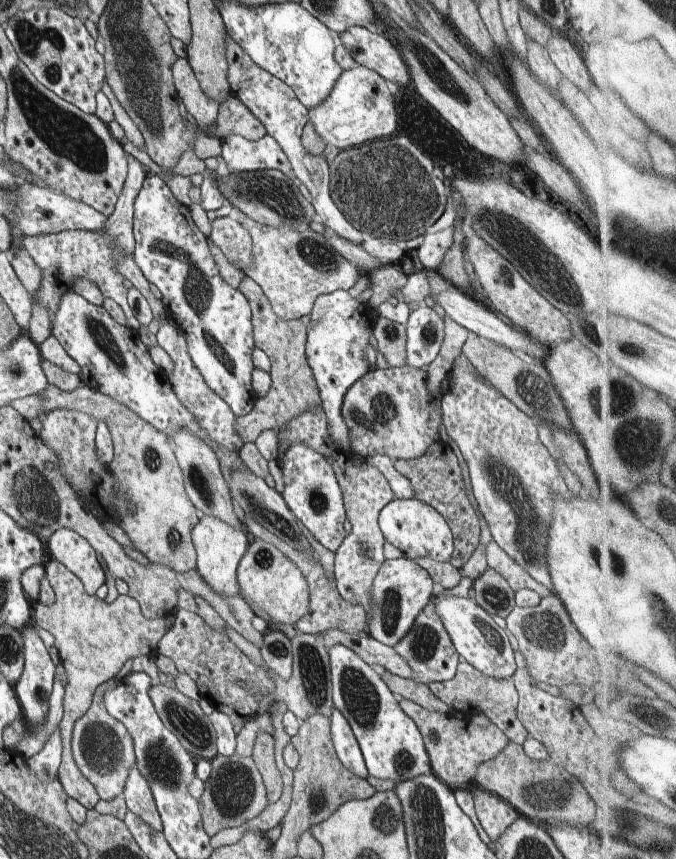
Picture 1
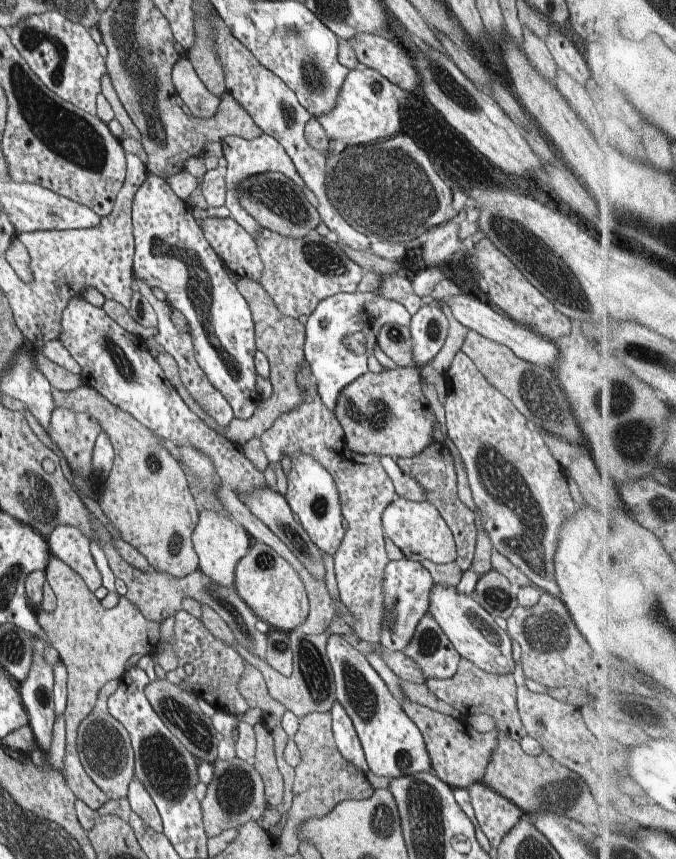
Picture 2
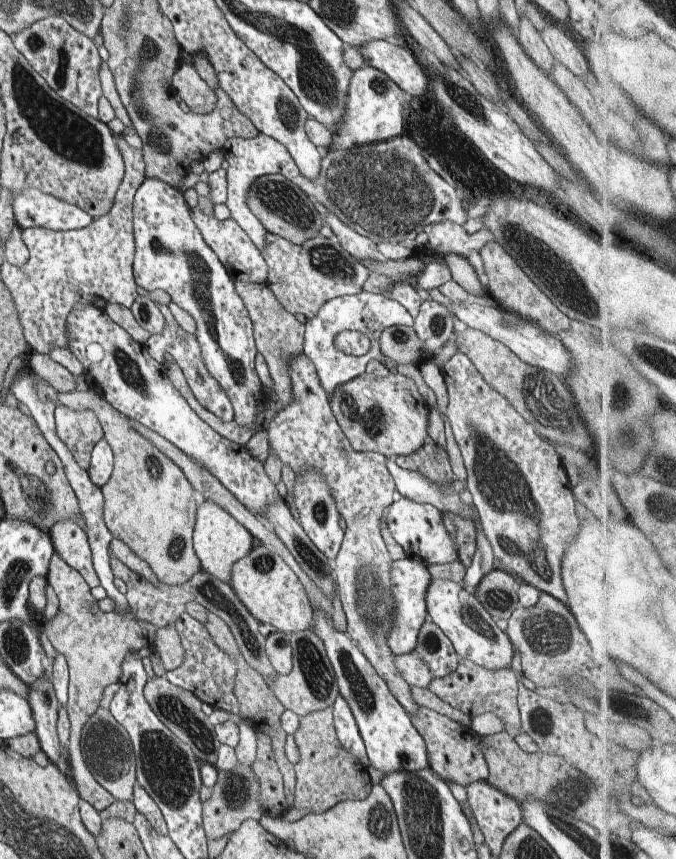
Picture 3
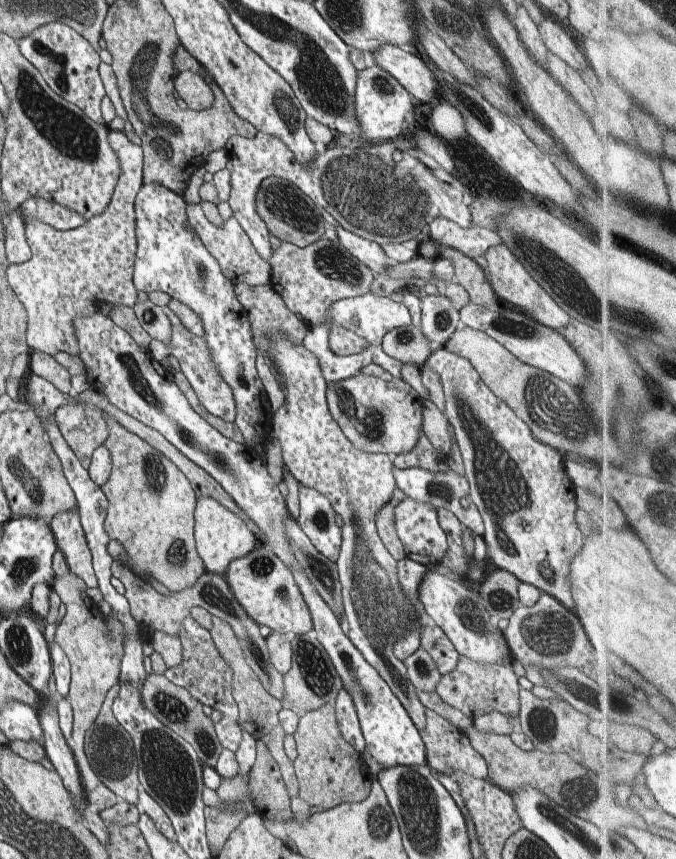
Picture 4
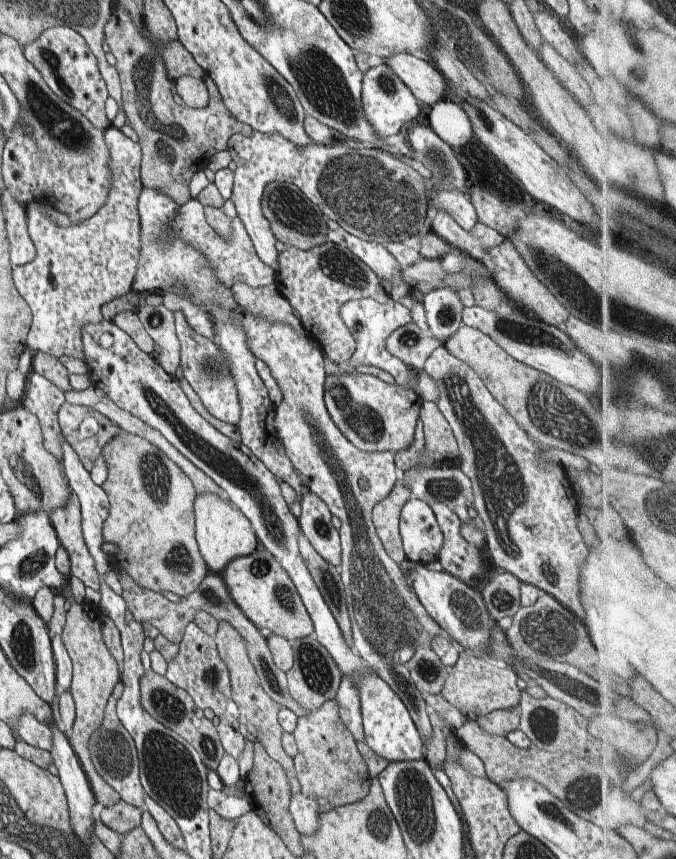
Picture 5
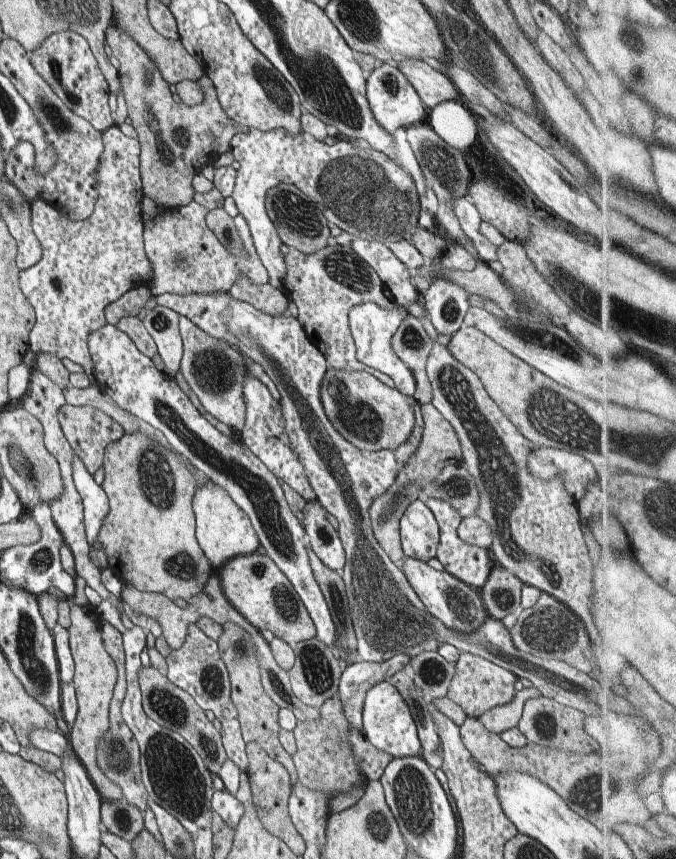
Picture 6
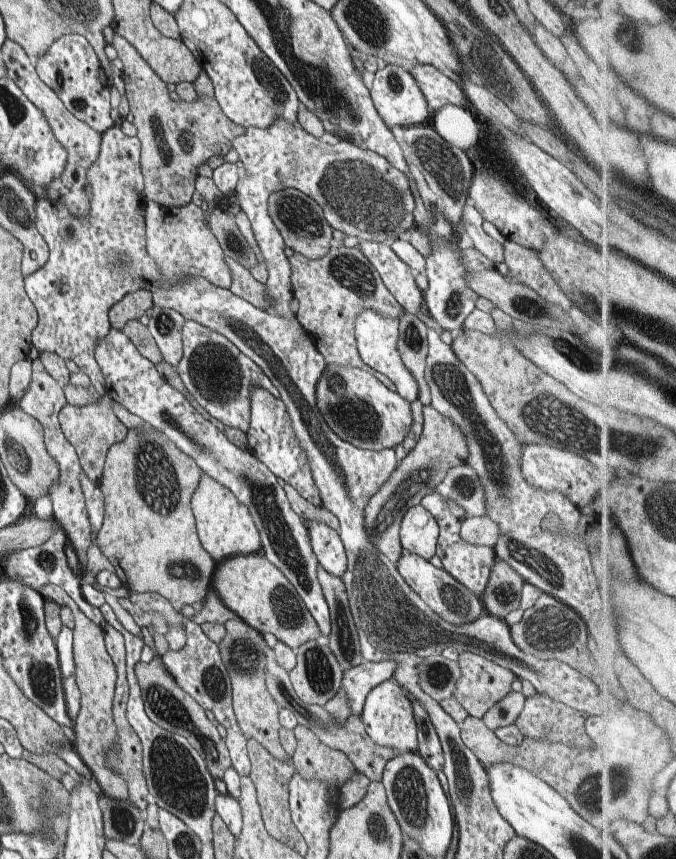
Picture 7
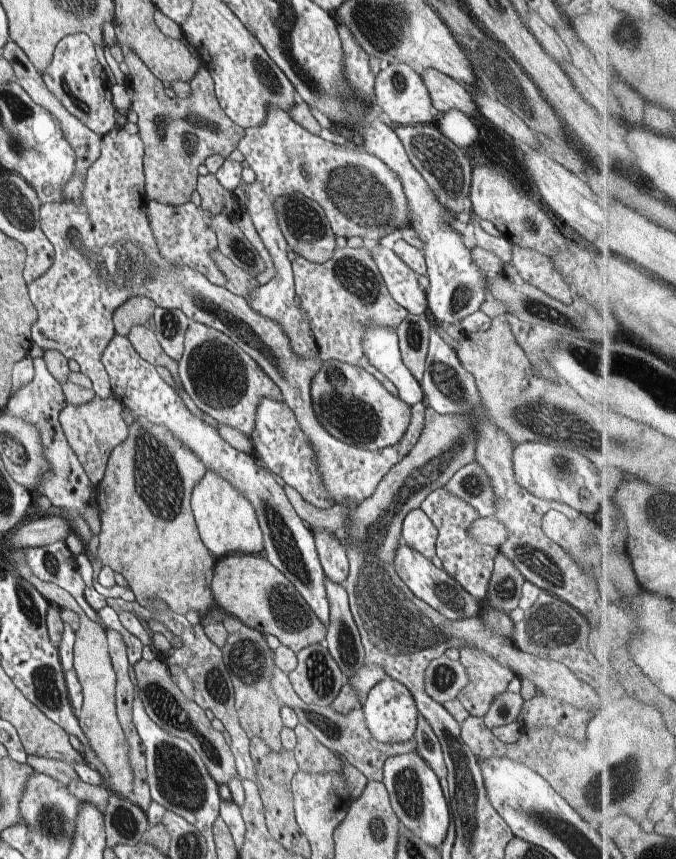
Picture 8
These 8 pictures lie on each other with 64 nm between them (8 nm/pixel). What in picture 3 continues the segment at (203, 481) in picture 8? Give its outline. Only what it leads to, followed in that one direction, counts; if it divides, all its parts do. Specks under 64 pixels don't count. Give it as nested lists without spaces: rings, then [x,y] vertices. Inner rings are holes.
[[[206,499],[197,506],[193,548],[200,559],[202,571],[206,571],[222,582],[229,583],[232,565],[252,550],[252,541],[253,536],[250,531],[216,502]]]

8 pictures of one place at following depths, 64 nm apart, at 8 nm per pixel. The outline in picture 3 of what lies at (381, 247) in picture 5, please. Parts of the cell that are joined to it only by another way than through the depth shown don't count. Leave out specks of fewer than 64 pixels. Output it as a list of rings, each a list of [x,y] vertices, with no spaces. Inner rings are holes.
[[[328,211],[328,216],[324,216],[324,218],[339,243],[359,261],[366,259],[378,262],[380,258],[383,258],[372,239],[348,228],[346,224],[340,222],[338,216],[334,216],[330,211]]]

